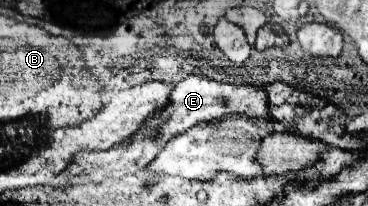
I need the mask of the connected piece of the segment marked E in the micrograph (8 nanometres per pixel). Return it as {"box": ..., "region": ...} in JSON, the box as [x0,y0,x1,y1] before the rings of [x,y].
{"box":[62,76,268,184],"region":[[[188,76],[186,80],[174,86],[168,106],[164,110],[158,110],[156,116],[148,118],[148,122],[144,122],[144,126],[140,126],[140,130],[132,134],[128,140],[104,152],[90,150],[90,152],[76,154],[72,164],[62,174],[62,184],[70,184],[70,176],[74,178],[74,176],[84,176],[84,174],[88,182],[102,182],[106,178],[122,178],[122,176],[134,174],[140,168],[148,166],[160,154],[160,150],[164,150],[168,138],[182,134],[184,130],[196,126],[198,122],[208,122],[214,118],[230,116],[230,114],[246,114],[250,118],[268,120],[268,100],[266,100],[264,88],[260,84],[236,86],[236,84],[226,84],[226,82],[214,82],[204,76]]]}

